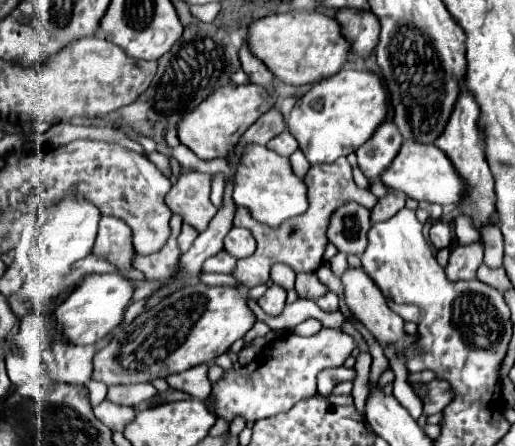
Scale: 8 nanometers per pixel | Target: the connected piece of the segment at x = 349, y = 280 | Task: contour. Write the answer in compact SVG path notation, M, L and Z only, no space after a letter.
M347 267L347 271L341 275L343 281L343 301L349 307L349 311L377 337L377 341L385 347L385 345L395 345L397 351L401 353L401 349L405 349L407 345L411 345L417 335L409 337L403 333L403 319L399 319L399 315L395 315L395 311L391 311L387 307L387 301L383 299L383 293L379 291L379 287L375 287L375 283L371 283L371 277L363 271L363 269L355 269L355 267Z

